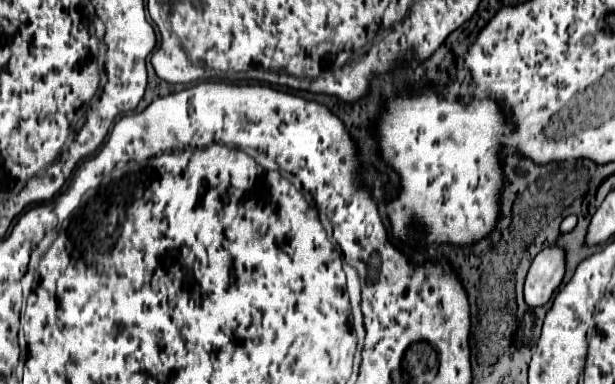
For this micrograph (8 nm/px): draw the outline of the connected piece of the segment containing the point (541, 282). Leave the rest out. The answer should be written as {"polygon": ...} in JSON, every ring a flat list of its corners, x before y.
{"polygon":[[549,246,541,250,529,268,525,280,525,302,531,308,543,306,549,302,555,288,561,284,565,274,565,254,563,250]]}

